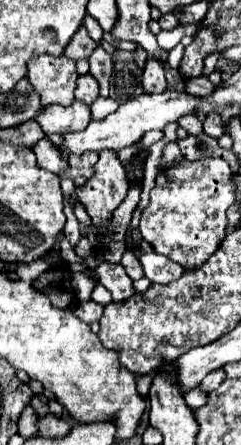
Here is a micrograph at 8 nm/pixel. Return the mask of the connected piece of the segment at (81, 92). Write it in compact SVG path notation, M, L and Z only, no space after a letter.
M90 73L80 75L74 95L76 95L76 99L84 101L86 105L92 105L96 101L96 97L98 97L98 81Z

